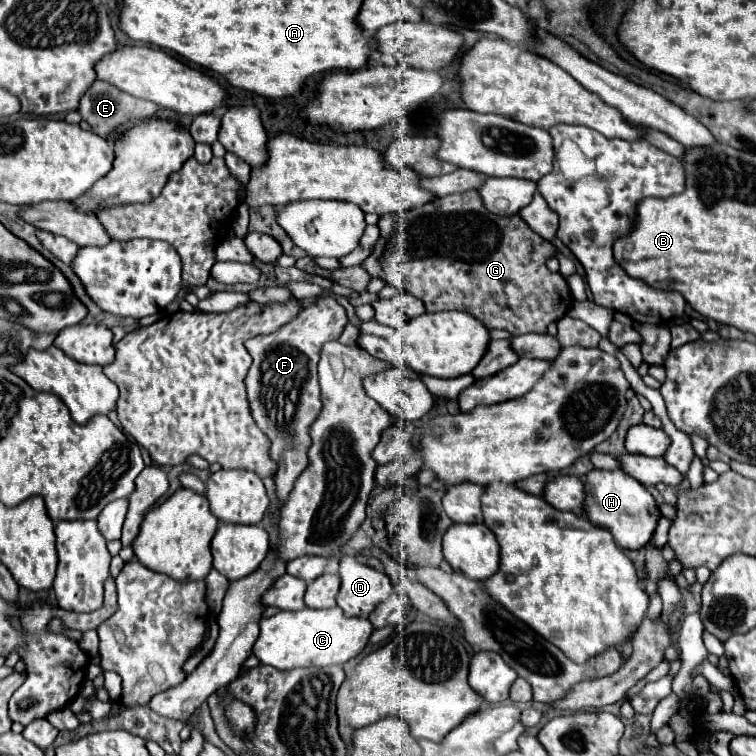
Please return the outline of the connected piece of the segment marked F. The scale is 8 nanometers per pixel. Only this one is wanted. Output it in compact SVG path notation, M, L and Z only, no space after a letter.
M318 297L310 307L304 309L304 313L280 327L276 333L246 341L246 349L254 359L246 377L248 401L254 421L272 443L270 453L278 463L274 483L282 503L292 491L296 477L308 465L308 427L320 413L320 387L316 373L320 347L324 341L338 339L346 321L346 309L334 297Z

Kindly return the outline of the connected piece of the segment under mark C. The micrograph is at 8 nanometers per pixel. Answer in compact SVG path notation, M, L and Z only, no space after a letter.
M340 607L310 609L302 611L280 611L260 621L260 637L254 643L254 655L264 663L280 671L296 667L326 667L342 665L356 657L372 635L372 623L362 617L344 617Z

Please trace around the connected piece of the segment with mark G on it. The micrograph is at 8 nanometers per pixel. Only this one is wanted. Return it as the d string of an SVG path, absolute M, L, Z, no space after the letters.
M478 191L452 193L418 209L382 215L378 227L380 239L372 255L364 261L366 271L372 277L380 277L398 287L400 291L420 297L430 313L464 311L476 317L486 329L506 329L512 335L524 335L546 333L546 325L564 317L574 301L566 279L546 267L546 261L558 253L556 245L542 239L538 233L532 233L522 217L500 219L498 215L488 213Z

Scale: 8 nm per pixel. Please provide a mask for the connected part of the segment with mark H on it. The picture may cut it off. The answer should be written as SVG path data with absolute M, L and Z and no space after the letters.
M592 469L586 475L584 491L584 515L590 523L606 527L622 549L642 549L652 539L660 511L654 497L634 477L628 477L624 471Z

